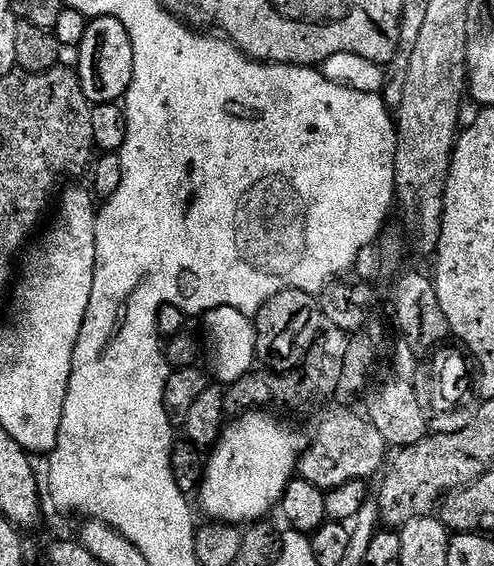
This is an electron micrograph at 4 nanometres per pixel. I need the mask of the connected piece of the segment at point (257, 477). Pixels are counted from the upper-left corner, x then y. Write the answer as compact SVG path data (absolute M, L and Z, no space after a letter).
M254 410L232 419L224 427L214 448L210 449L203 469L203 483L197 499L206 519L220 524L250 526L267 518L285 494L285 486L296 475L301 455L301 443L283 424L278 424L266 411Z

